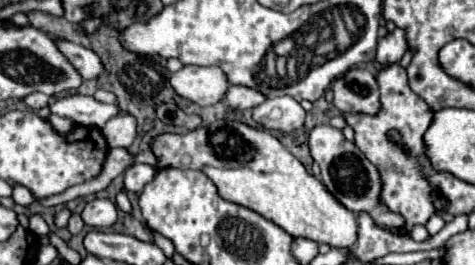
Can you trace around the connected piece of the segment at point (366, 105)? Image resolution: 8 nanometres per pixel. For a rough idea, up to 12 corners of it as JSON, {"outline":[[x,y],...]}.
{"outline":[[352,68],[334,80],[334,106],[378,114],[376,78]]}

